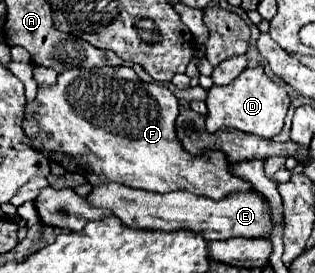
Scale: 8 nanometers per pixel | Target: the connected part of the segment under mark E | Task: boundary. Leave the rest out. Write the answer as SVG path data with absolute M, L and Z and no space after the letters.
M108 183L94 187L92 193L88 195L88 201L96 207L110 209L114 215L120 217L122 223L130 225L132 229L158 229L158 231L188 229L200 233L206 241L226 241L232 237L270 239L274 229L274 219L268 199L256 191L230 193L230 197L224 197L222 201L210 201L208 197L198 197L186 191L160 195L142 189L132 189L120 183Z

